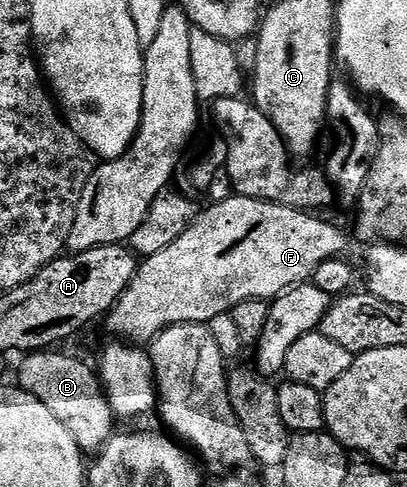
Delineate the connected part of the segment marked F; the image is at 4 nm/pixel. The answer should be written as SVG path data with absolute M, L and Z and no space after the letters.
M235 193L229 194L229 199L224 199L221 203L216 203L213 207L208 207L197 214L196 220L188 226L186 231L182 233L182 237L178 237L178 241L174 241L174 245L170 245L170 249L162 249L162 253L154 253L154 257L143 260L137 266L136 275L130 281L130 285L122 293L122 297L116 302L115 307L108 312L106 322L108 327L113 331L113 336L119 337L121 340L127 341L132 345L148 345L156 336L161 335L168 327L173 327L179 323L203 323L207 325L212 318L218 317L220 314L229 314L234 305L238 305L242 301L250 301L251 299L273 300L277 295L282 295L290 288L296 286L297 283L309 282L314 273L314 269L318 269L318 265L322 265L322 261L327 259L335 259L343 256L344 250L348 247L348 239L335 227L332 223L323 223L320 219L315 219L315 214L305 213L303 210L294 207L283 207L280 203L267 203L261 199L251 199L245 195Z

